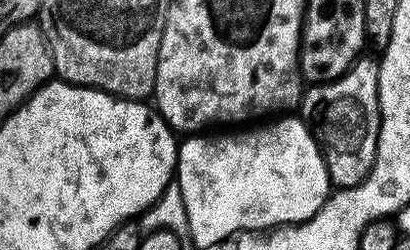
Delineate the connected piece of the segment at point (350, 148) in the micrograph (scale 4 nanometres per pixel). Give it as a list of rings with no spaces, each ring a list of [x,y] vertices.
[[[361,58],[346,70],[344,76],[325,84],[311,85],[301,99],[299,115],[312,131],[328,167],[329,181],[337,189],[361,184],[376,161],[380,133],[379,77],[379,63],[375,59]]]

